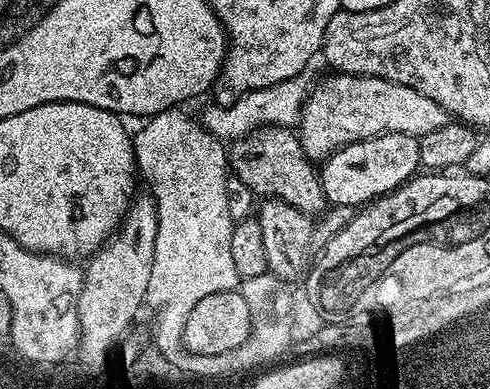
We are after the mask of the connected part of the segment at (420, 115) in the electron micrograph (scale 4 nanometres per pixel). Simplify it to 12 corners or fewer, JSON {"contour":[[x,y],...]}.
{"contour":[[348,72],[312,87],[299,115],[322,162],[374,136],[420,137],[449,113],[413,86]]}

